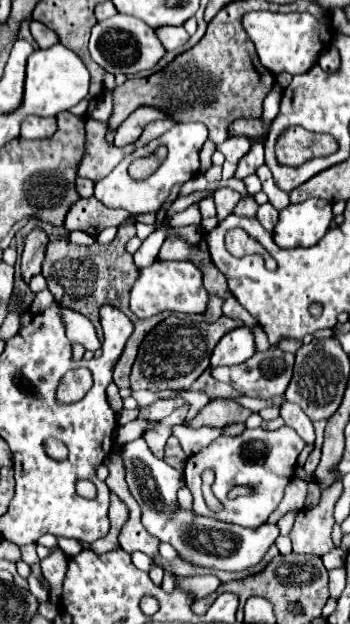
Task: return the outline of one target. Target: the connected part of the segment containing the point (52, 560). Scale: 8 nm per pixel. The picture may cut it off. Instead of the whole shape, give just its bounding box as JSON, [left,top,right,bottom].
[42,549,68,607]

